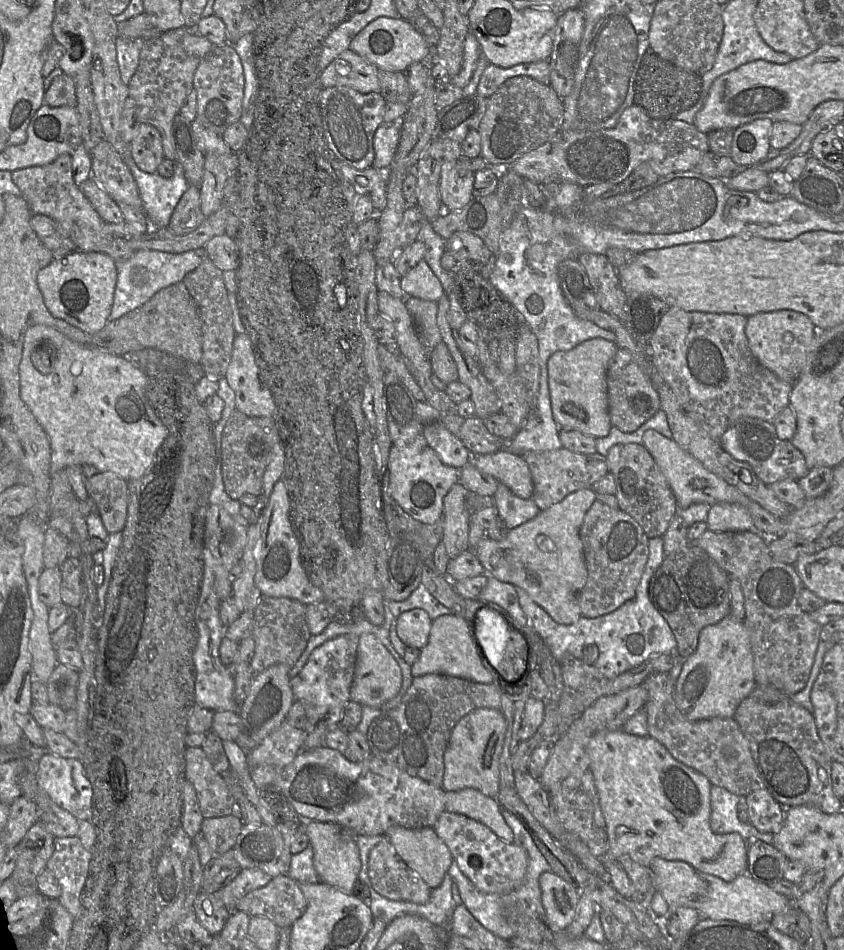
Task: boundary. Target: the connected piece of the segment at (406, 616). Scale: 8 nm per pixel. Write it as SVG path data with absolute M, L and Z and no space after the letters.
M411 609L396 618L396 633L406 646L421 650L428 643L431 622L424 610Z

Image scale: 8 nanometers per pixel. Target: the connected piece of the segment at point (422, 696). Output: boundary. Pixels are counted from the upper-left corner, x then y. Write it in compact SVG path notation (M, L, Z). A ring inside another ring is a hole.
M425 674L413 677L410 687L402 696L399 704L392 709L381 710L379 715L370 723L365 738L371 753L410 776L441 787L444 775L444 752L456 723L475 709L501 710L501 681L499 678L497 680L498 682L491 684L481 684L443 674Z

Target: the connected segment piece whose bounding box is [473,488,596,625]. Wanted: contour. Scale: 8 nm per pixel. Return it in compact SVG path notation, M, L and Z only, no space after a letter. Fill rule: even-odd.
M593 488L570 493L529 521L512 528L503 540L482 538L474 548L488 576L523 588L557 623L571 625L581 617L578 593L586 584L587 568L580 527L595 501Z

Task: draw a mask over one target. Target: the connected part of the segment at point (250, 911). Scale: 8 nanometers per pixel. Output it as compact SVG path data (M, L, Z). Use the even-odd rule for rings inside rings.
M280 875L241 898L235 911L244 912L250 918L267 918L281 929L290 928L306 908L307 900L299 883L287 875Z

